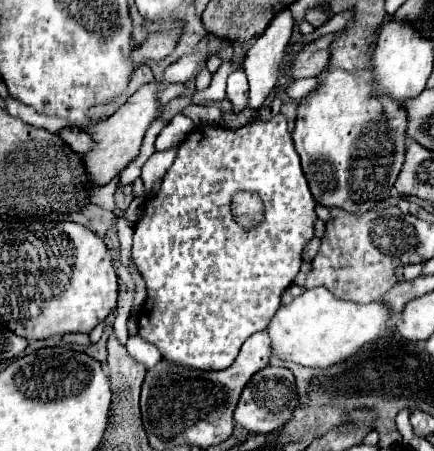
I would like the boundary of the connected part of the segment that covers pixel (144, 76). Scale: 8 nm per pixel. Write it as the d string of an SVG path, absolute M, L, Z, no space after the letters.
M140 65L140 67L136 67L136 71L134 71L132 79L130 79L126 97L130 97L132 93L136 93L136 91L140 89L140 85L144 85L144 83L148 83L148 81L152 81L152 79L154 79L154 75L152 75L152 71L150 71L148 65Z

